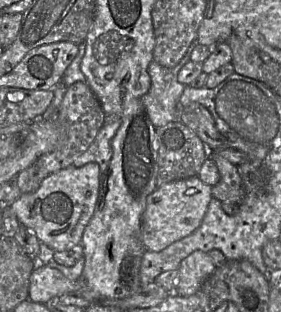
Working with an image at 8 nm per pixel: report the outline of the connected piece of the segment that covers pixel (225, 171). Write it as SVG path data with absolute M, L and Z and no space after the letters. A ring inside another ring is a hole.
M213 152L210 158L216 163L220 173L219 182L212 187L212 197L221 202L239 205L243 199L244 190L237 166Z

